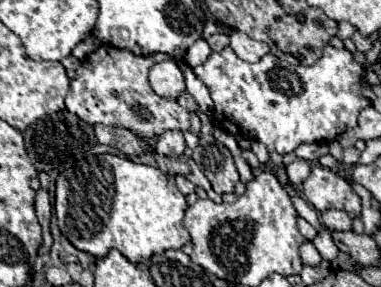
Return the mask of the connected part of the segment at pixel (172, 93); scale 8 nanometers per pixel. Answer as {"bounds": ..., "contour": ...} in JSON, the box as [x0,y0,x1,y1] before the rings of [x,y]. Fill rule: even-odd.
{"bounds":[150,60,186,100],"contour":[[[172,60],[158,62],[150,68],[150,86],[154,88],[158,96],[168,98],[168,100],[176,100],[180,92],[186,88],[182,70]]]}

